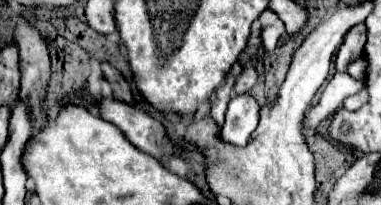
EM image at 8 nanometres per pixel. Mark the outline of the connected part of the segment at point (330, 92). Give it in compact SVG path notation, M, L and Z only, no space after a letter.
M334 73L334 77L328 81L318 105L306 115L304 127L318 127L326 117L330 117L336 109L342 107L342 101L354 93L358 93L364 87L362 81L356 81L348 73Z

